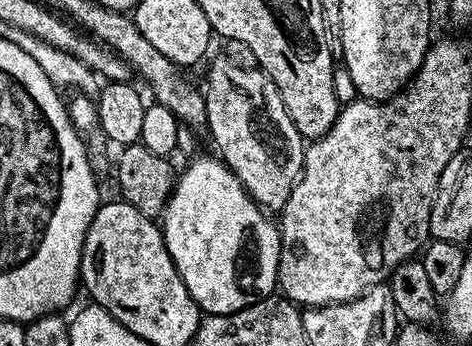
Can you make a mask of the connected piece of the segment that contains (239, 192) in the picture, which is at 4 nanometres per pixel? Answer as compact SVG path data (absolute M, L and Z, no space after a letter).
M218 156L199 157L187 170L178 174L175 189L171 192L171 198L167 200L167 205L163 208L163 216L161 218L161 228L163 230L163 238L165 239L165 247L171 250L171 258L177 267L177 271L181 275L181 279L185 283L185 287L189 291L189 295L193 295L195 301L201 302L201 309L204 314L210 315L217 313L232 313L233 311L241 311L245 307L249 307L253 303L257 303L262 297L272 296L276 292L277 282L279 280L279 259L281 256L281 242L279 239L279 230L274 220L270 221L268 214L247 194L247 188L239 182L237 175L233 175L233 171L227 165L224 165Z

